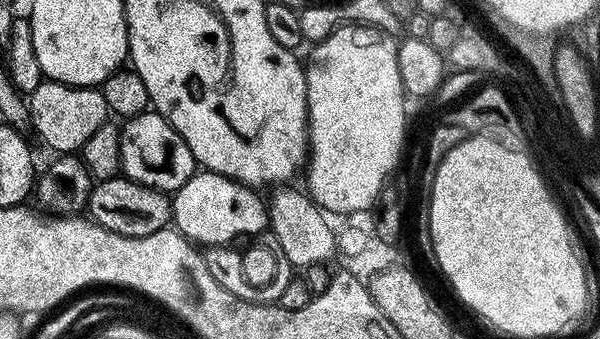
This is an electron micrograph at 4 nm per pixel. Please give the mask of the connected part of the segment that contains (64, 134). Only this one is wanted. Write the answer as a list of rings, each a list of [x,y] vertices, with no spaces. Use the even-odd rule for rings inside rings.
[[[44,79],[43,83],[37,86],[37,90],[29,93],[29,105],[31,111],[31,127],[34,134],[40,136],[55,154],[75,154],[83,149],[85,142],[101,130],[103,124],[108,123],[109,111],[102,91],[98,87],[78,88],[72,84],[62,84],[56,80]]]

